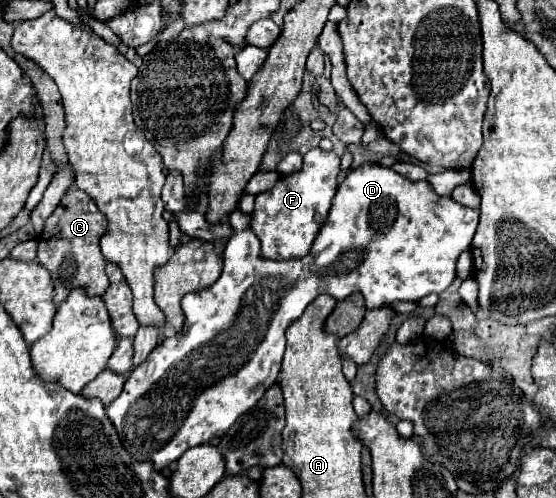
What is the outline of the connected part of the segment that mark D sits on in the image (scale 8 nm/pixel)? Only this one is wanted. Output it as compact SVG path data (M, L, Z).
M365 163L357 169L351 169L345 177L345 181L339 185L335 197L333 197L333 205L329 211L329 217L323 225L323 229L319 231L319 237L315 237L315 245L311 247L311 253L307 257L301 257L299 261L271 261L265 259L261 255L261 241L257 239L257 235L251 231L251 215L243 213L239 207L231 211L229 215L229 223L233 227L233 235L231 241L227 241L225 245L225 263L223 263L223 273L221 277L207 289L201 289L199 293L187 293L181 301L181 309L185 315L185 323L181 333L175 335L175 339L165 339L163 343L159 343L149 357L143 361L143 365L139 365L139 369L133 369L129 373L129 379L125 381L125 387L121 391L121 395L107 407L107 415L113 421L123 447L137 459L137 461L151 461L155 465L157 471L169 467L171 463L175 463L187 449L203 445L215 437L221 437L223 433L227 433L227 429L243 415L247 413L261 397L263 393L277 381L277 375L281 371L281 359L283 359L283 351L285 351L285 329L291 325L291 321L295 321L305 307L321 293L329 293L331 297L335 297L337 301L341 301L343 297L349 297L351 293L363 293L365 297L365 305L367 309L375 309L381 305L389 305L393 301L419 301L421 297L429 295L429 293L443 293L451 281L455 279L455 263L457 257L467 251L471 247L471 239L475 235L475 227L479 221L479 211L477 209L469 209L463 207L459 203L455 203L451 197L439 197L429 181L409 181L407 177L395 173L391 167L383 167L379 163Z

